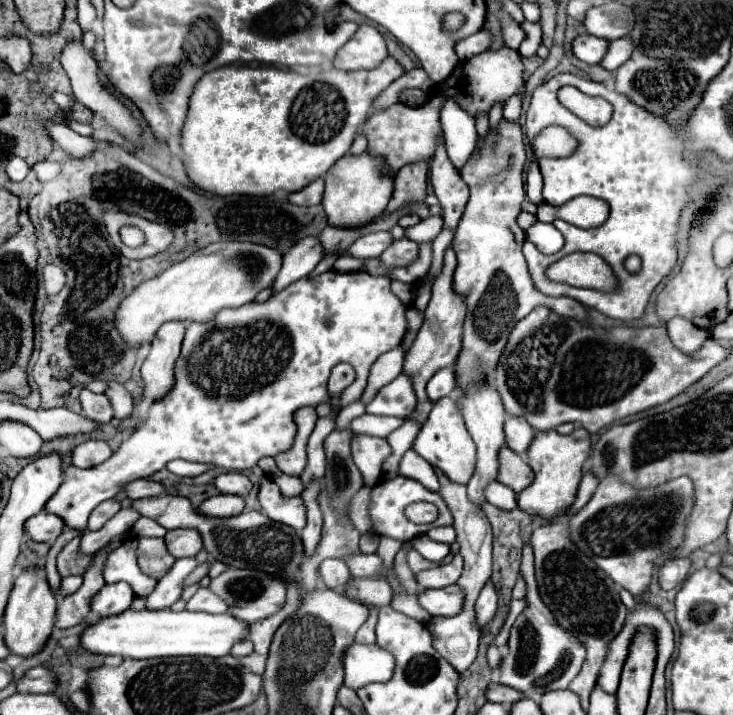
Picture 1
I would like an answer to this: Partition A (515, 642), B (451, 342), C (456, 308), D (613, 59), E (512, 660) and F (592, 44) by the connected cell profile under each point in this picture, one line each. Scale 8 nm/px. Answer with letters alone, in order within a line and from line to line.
A E
B C
D
F

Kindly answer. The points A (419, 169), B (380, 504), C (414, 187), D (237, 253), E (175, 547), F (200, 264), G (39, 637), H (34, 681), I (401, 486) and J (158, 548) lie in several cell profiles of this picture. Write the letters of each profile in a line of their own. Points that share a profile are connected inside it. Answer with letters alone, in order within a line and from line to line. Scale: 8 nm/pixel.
A C
B I
D F
E
G
H
J

